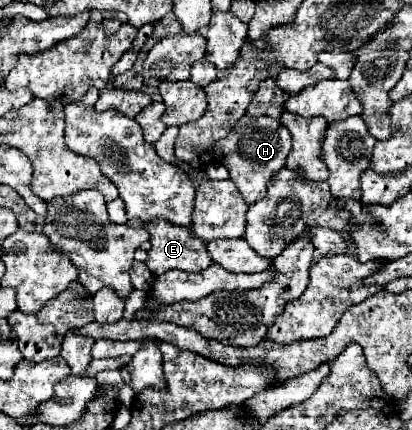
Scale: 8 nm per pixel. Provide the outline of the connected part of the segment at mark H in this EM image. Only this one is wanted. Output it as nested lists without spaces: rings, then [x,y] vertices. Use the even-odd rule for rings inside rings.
[[[242,116],[236,122],[236,126],[230,130],[230,134],[218,140],[218,144],[214,146],[216,162],[228,168],[230,180],[238,186],[246,204],[254,204],[262,200],[270,176],[286,166],[288,152],[290,152],[290,132],[286,130],[284,124],[268,116],[260,116],[260,118]]]

